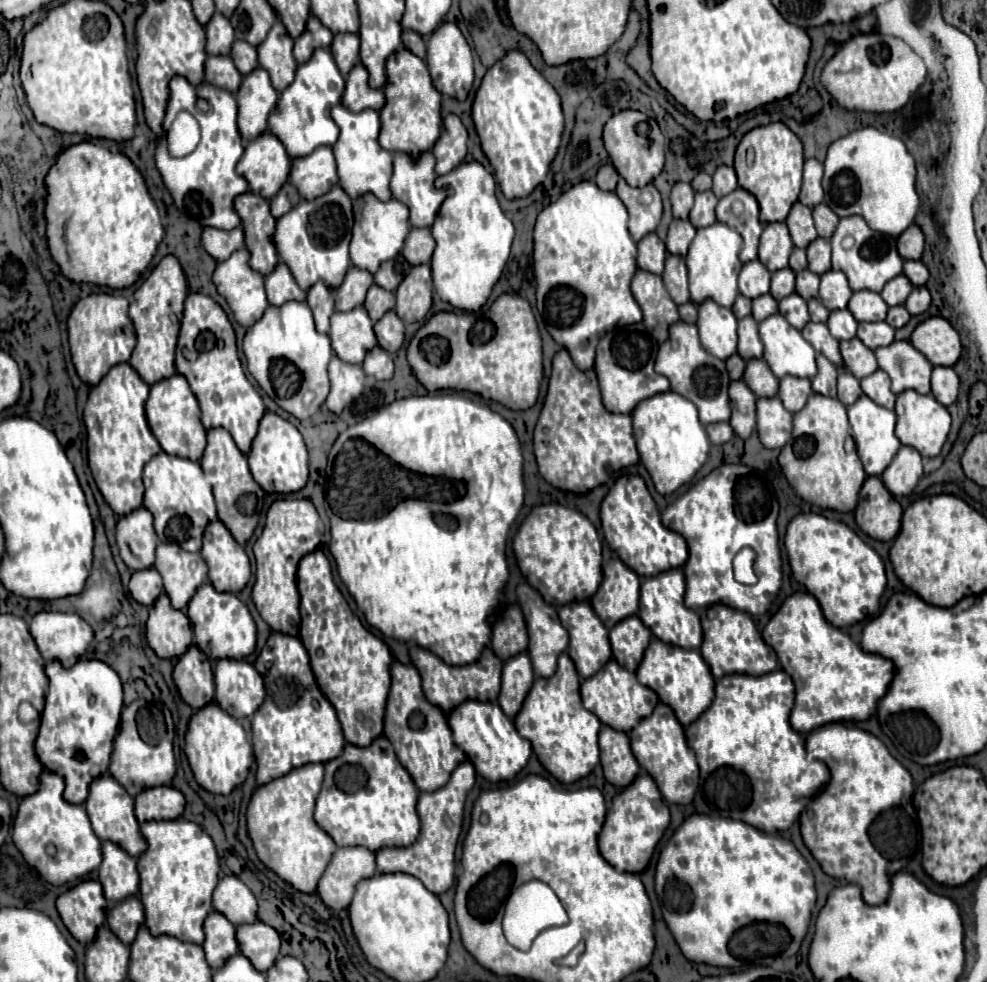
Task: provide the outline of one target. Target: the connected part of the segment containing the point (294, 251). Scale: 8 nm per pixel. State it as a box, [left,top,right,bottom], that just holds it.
[274,185,352,289]

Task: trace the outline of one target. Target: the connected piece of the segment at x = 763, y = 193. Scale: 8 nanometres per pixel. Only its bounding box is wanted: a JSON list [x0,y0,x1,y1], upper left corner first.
[734,123,802,223]

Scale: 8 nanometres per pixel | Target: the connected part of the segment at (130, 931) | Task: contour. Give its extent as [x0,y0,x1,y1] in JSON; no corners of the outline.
[106,897,144,945]

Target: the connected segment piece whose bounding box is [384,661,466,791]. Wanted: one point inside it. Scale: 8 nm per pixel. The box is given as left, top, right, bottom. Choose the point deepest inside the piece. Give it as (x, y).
(418, 731)

